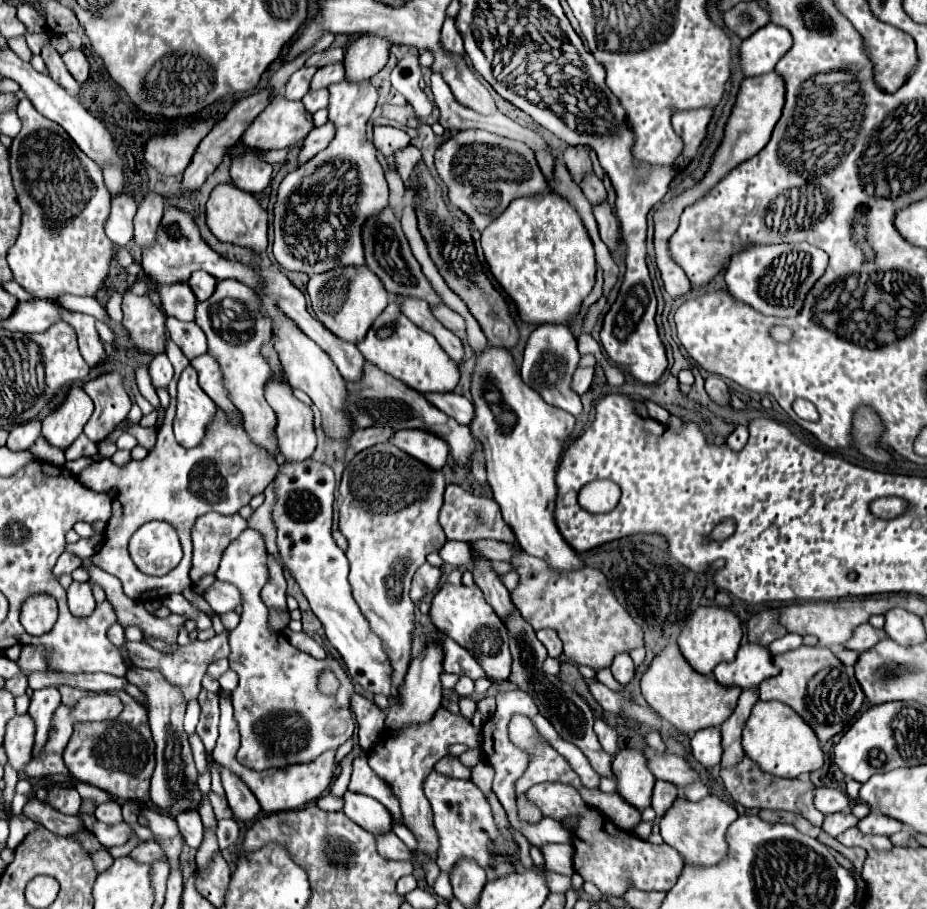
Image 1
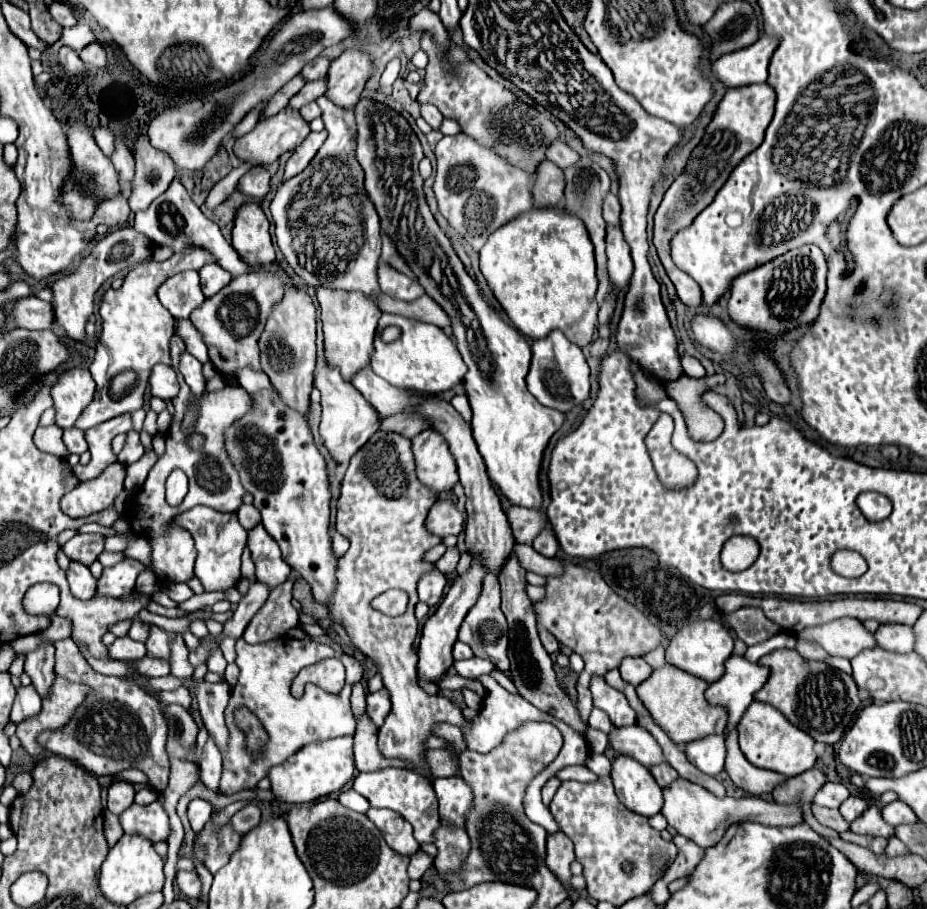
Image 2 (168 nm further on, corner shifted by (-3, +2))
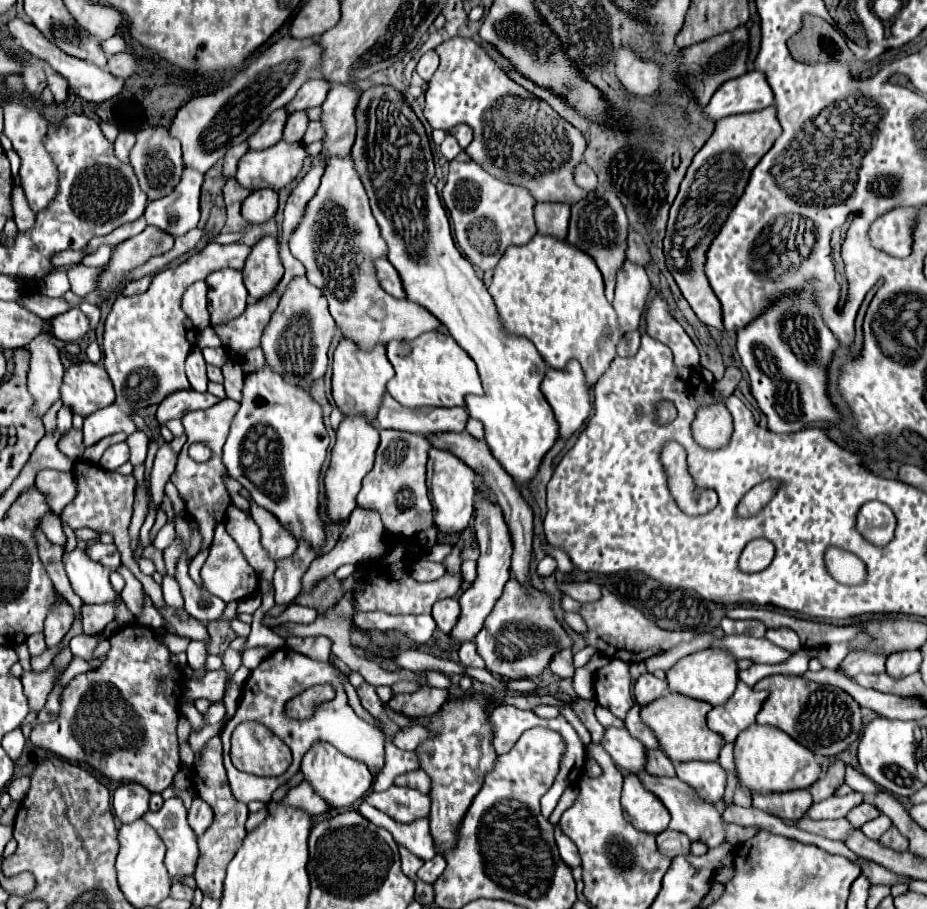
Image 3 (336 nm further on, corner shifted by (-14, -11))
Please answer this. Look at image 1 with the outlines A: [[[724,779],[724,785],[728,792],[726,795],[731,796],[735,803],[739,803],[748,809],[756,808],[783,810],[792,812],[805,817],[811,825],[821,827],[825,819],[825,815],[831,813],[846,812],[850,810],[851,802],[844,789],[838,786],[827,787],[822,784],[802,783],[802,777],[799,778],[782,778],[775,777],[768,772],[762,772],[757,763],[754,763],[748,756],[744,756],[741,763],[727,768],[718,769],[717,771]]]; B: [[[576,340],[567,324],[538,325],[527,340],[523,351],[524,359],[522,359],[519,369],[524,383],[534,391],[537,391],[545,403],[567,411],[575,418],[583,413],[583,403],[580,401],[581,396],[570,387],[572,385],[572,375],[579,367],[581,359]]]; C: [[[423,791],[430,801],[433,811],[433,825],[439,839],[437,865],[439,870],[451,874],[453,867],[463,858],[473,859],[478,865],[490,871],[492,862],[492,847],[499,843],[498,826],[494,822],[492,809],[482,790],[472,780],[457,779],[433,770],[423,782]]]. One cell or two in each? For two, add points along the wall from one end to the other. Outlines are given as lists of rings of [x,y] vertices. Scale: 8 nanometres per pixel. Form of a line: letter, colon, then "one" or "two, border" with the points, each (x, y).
A: two, border (816, 785), (812, 797), (813, 805), (824, 816)
B: one
C: one

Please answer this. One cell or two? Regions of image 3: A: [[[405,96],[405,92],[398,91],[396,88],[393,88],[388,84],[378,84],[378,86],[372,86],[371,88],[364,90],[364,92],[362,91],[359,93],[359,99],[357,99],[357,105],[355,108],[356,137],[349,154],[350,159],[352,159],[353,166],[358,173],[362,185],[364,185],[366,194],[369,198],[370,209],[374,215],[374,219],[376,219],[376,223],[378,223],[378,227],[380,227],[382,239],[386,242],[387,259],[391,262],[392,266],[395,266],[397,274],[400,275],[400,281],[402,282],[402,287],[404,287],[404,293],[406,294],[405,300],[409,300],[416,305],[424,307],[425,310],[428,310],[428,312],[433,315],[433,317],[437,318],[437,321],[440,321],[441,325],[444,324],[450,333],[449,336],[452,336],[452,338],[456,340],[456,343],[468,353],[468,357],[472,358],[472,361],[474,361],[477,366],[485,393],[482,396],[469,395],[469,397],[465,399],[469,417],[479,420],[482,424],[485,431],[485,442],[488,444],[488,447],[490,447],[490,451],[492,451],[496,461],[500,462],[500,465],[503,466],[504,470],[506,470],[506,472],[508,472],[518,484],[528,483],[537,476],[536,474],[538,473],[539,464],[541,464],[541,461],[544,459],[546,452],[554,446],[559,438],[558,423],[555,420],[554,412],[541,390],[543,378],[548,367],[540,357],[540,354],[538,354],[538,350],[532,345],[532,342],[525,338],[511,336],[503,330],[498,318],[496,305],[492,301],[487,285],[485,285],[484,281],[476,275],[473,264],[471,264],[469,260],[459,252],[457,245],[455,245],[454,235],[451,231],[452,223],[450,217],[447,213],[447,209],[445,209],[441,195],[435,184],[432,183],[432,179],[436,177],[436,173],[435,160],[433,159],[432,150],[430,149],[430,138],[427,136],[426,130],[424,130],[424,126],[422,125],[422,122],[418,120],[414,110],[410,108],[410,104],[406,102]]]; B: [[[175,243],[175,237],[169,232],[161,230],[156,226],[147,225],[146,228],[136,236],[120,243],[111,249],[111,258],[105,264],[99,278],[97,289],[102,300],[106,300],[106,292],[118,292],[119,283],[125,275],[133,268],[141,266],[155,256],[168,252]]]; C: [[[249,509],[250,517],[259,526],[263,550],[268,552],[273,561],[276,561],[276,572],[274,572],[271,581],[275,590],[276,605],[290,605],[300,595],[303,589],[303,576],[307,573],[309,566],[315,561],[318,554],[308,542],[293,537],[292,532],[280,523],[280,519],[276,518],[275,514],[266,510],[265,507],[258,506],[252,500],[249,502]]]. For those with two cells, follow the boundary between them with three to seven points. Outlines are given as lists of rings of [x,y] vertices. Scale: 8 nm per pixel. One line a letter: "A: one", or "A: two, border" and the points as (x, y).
A: one
B: one
C: two, border (298, 540), (295, 549), (290, 555), (276, 561)

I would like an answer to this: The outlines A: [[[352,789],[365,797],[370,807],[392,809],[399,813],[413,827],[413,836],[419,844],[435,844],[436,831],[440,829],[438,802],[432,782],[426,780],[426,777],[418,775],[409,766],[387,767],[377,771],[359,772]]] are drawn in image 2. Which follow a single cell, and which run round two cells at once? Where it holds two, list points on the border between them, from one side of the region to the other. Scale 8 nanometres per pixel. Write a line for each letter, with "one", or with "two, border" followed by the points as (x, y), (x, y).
A: one

